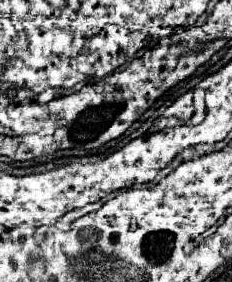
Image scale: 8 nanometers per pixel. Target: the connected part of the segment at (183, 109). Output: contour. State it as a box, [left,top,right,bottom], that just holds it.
[163,89,194,122]

